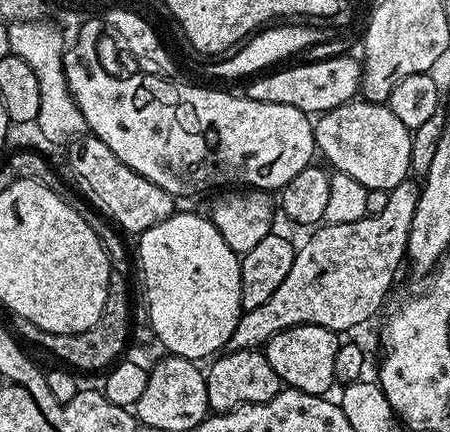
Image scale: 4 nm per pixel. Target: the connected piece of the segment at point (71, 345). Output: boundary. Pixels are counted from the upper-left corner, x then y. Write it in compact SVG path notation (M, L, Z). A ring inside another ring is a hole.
M112 276L107 285L107 298L105 307L101 311L101 319L97 319L93 327L80 333L47 333L33 323L20 320L18 324L20 331L23 332L22 340L32 341L33 344L48 349L59 360L56 362L72 370L84 369L87 373L93 372L94 369L106 370L124 356L123 348L126 347L127 337L129 341L129 334L133 329L133 304L131 305L130 299L127 298L127 285L123 280L122 276Z

